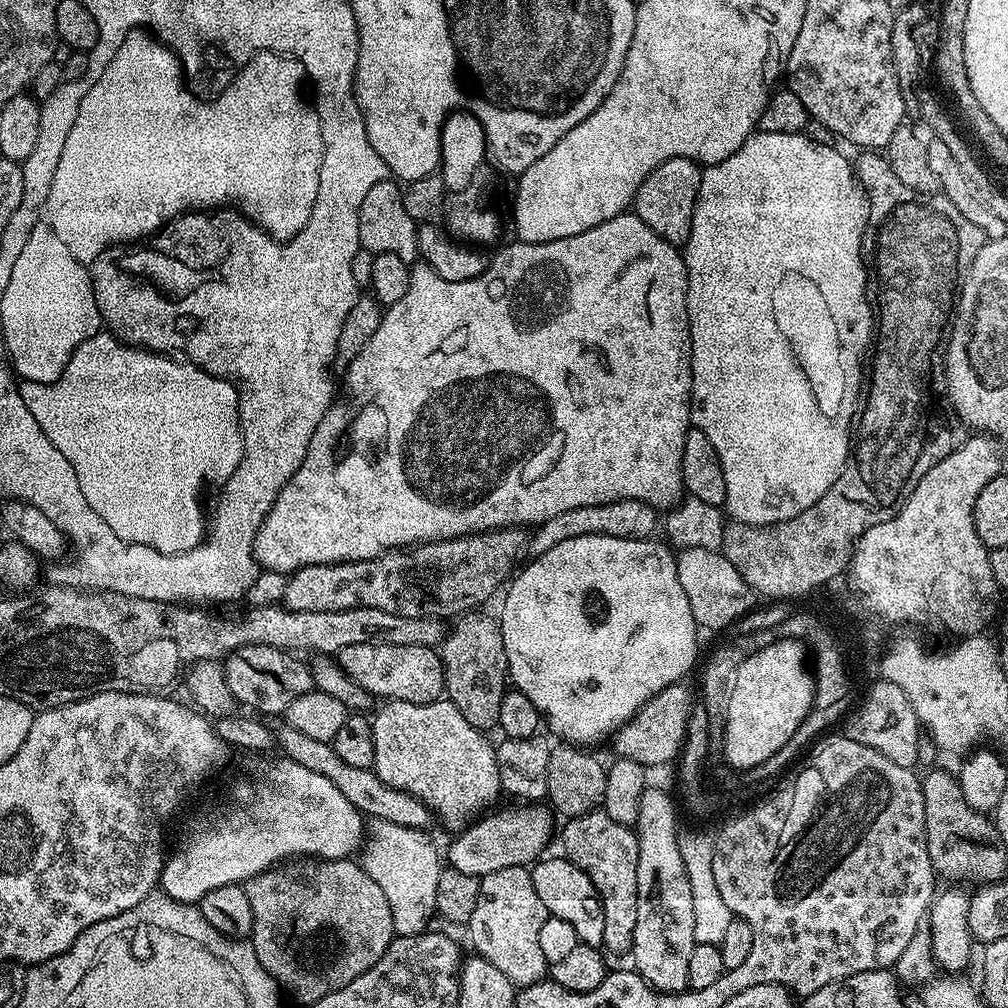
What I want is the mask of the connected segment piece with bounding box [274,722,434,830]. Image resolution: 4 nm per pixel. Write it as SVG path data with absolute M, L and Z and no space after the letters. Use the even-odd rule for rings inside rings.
M286 722L275 725L274 740L278 748L284 751L281 753L287 759L298 762L298 766L306 766L306 770L310 770L314 774L322 774L329 782L334 782L334 786L338 786L338 790L342 790L346 802L353 804L365 817L421 830L427 829L428 823L433 823L432 812L421 800L414 798L406 790L386 786L386 782L379 780L371 768L349 766L346 762L342 762L342 758L338 758L338 754L334 754L331 743L318 742L316 738L309 738L306 734L294 730L294 726L290 726Z

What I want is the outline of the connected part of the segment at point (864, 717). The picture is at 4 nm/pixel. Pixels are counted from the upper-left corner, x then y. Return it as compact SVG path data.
M881 679L875 683L857 706L856 713L843 721L843 735L854 738L854 742L862 742L862 746L870 746L870 750L878 750L878 754L890 758L890 762L898 762L898 766L915 769L922 741L922 725L914 714L914 706L910 706L910 698L902 694L902 686L894 686L894 682Z

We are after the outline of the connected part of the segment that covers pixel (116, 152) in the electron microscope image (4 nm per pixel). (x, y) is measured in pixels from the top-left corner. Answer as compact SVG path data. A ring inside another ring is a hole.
M137 30L118 46L114 58L78 106L78 118L66 134L66 146L62 146L62 158L58 158L58 170L54 170L48 191L46 223L80 264L91 265L108 248L143 241L143 236L159 228L161 231L189 210L231 206L267 236L281 242L293 240L310 222L324 143L319 114L309 97L304 97L304 67L292 56L271 50L253 52L247 60L219 95L199 100L186 83L176 53L153 33Z

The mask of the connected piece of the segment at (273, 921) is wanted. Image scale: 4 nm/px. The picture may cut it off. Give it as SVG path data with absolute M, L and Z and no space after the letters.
M296 858L291 862L277 863L264 872L260 872L257 876L250 877L243 885L246 894L250 898L250 910L252 911L250 943L254 954L258 958L258 962L276 979L281 989L286 990L287 995L289 992L298 1003L304 1004L304 1006L311 1006L314 1002L318 1002L318 998L326 998L326 994L330 994L334 990L354 982L354 978L358 978L358 974L370 970L370 966L374 966L374 962L378 962L378 958L382 958L382 954L386 954L388 945L394 939L390 902L386 902L386 894L382 894L382 886L378 886L378 882L374 882L374 878L370 878L370 874L366 874L364 867L357 863L357 861L355 864L354 861L355 859L352 858L345 858L343 860Z

